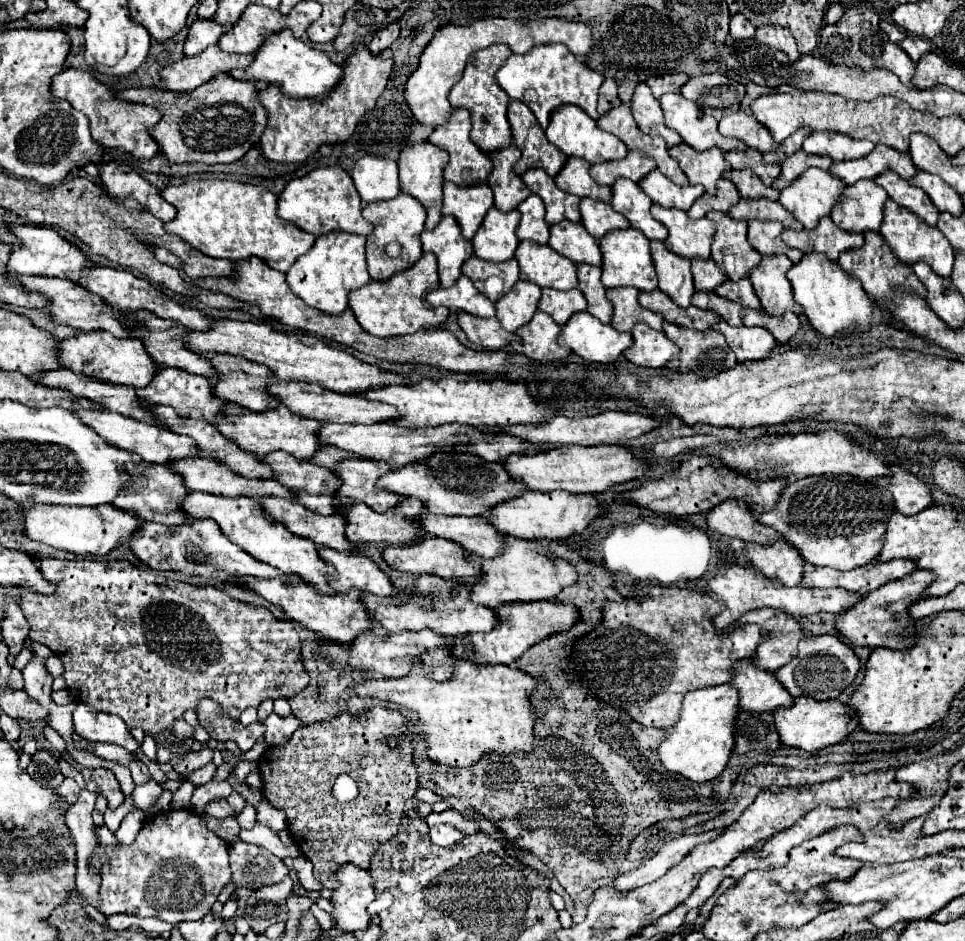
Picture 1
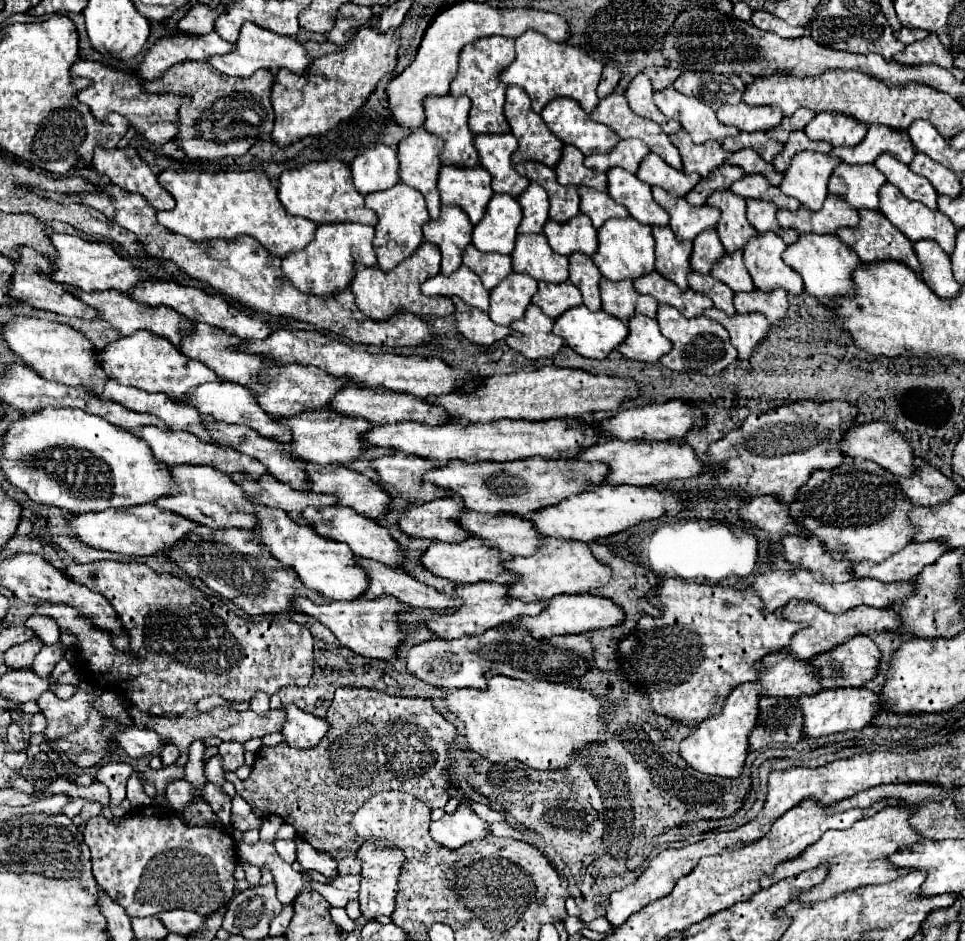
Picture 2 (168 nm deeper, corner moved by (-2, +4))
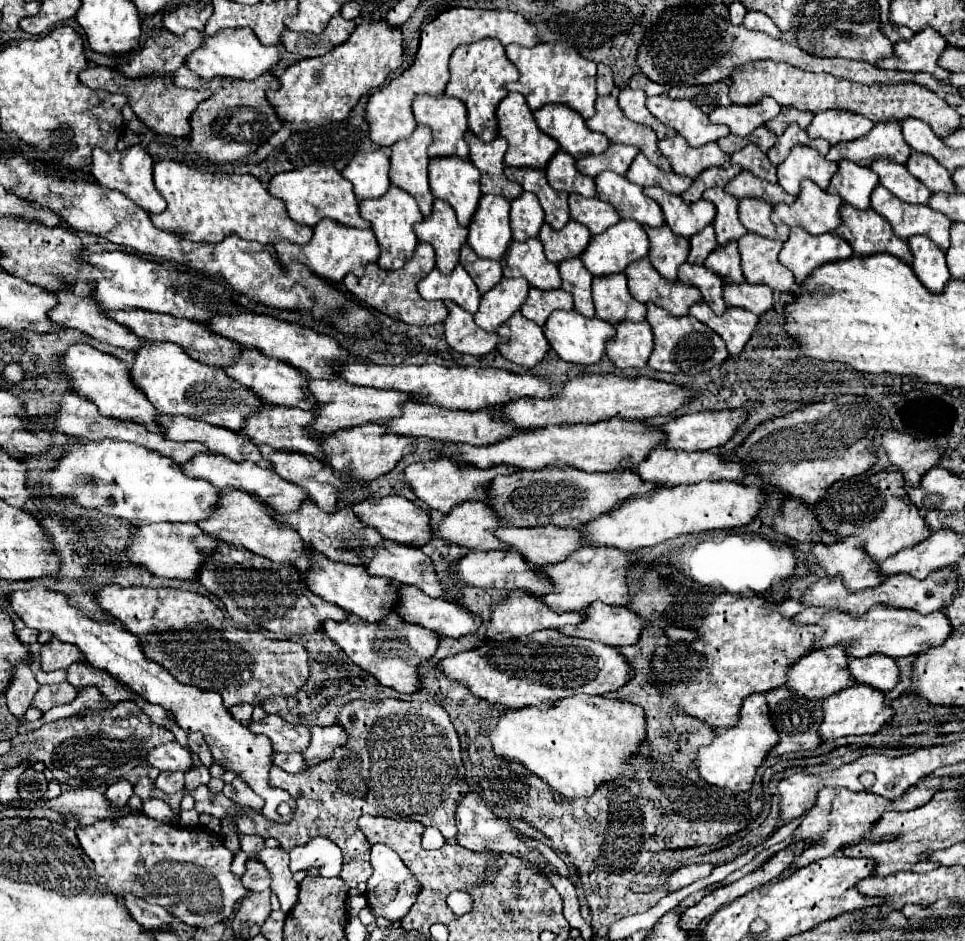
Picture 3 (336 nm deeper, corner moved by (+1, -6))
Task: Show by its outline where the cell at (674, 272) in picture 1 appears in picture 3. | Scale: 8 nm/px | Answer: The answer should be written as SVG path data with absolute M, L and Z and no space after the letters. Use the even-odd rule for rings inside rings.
M667 224L659 228L645 226L649 234L649 260L653 268L667 280L677 280L677 268L687 260L689 240L671 232Z

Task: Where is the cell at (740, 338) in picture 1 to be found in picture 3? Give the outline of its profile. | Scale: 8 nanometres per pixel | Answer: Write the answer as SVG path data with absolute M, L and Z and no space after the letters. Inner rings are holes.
M703 300L695 302L689 308L689 314L715 330L725 340L729 354L739 354L757 326L757 316L749 310L727 308L721 316L717 316Z

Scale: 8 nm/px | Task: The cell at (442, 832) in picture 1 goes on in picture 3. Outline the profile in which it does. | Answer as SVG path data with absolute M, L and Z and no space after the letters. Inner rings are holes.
M469 792L463 802L459 802L457 806L457 844L467 848L467 850L473 850L473 852L485 852L485 850L491 850L491 852L509 852L525 862L529 862L533 868L537 868L539 864L547 862L541 852L537 848L531 848L527 844L527 838L517 830L513 828L505 818L499 818L495 816L487 806L485 802L481 800L481 796L477 796L475 792Z

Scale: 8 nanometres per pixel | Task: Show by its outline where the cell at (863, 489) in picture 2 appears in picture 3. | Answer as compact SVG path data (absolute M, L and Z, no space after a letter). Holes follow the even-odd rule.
M897 470L835 482L827 490L825 498L817 502L815 514L823 528L833 536L863 538L867 554L871 554L871 558L875 558L877 562L883 562L885 558L895 556L899 550L915 546L931 536L921 510L909 500L905 492L903 474Z

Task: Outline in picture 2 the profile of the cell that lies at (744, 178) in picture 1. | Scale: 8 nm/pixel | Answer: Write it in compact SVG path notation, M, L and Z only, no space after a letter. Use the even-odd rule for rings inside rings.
M746 148L742 152L734 152L730 158L728 158L728 164L734 164L734 166L740 166L744 170L744 174L762 174L768 178L768 182L772 186L780 186L782 182L782 174L780 172L774 172L774 166L772 164L766 164L754 150Z

